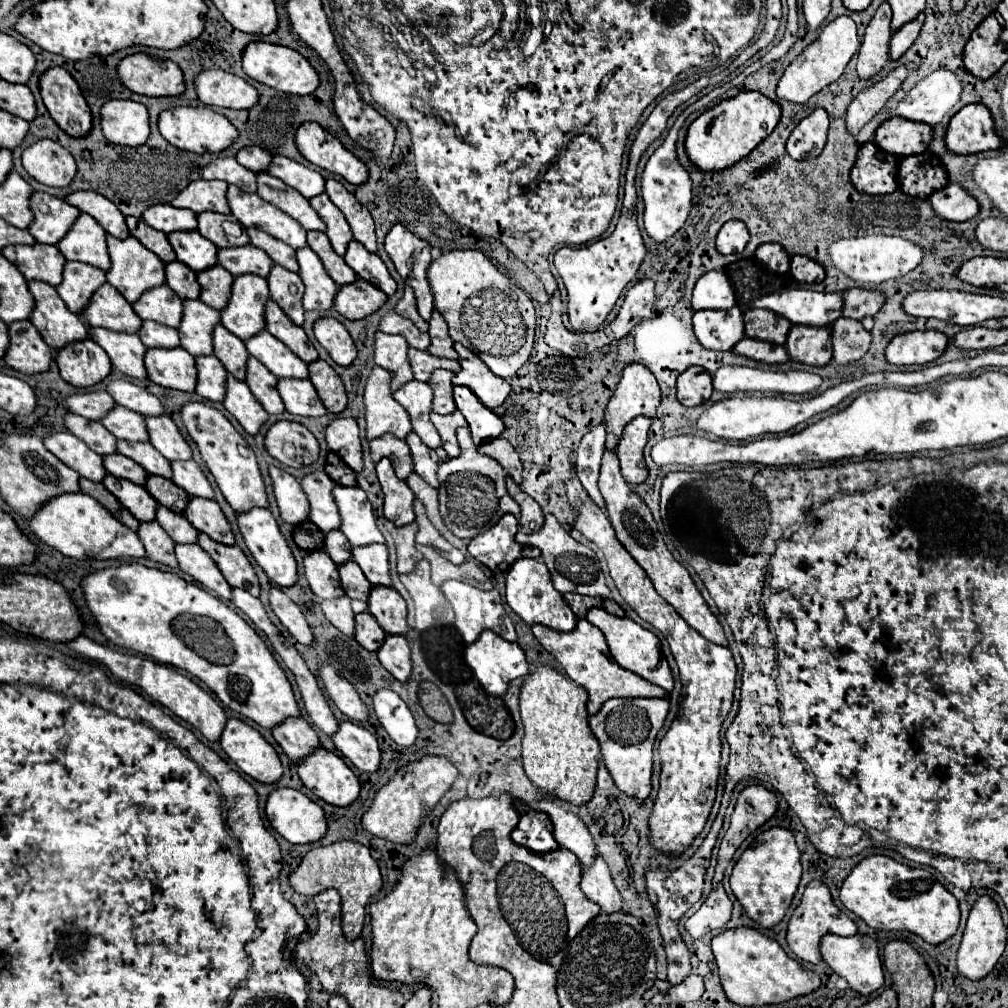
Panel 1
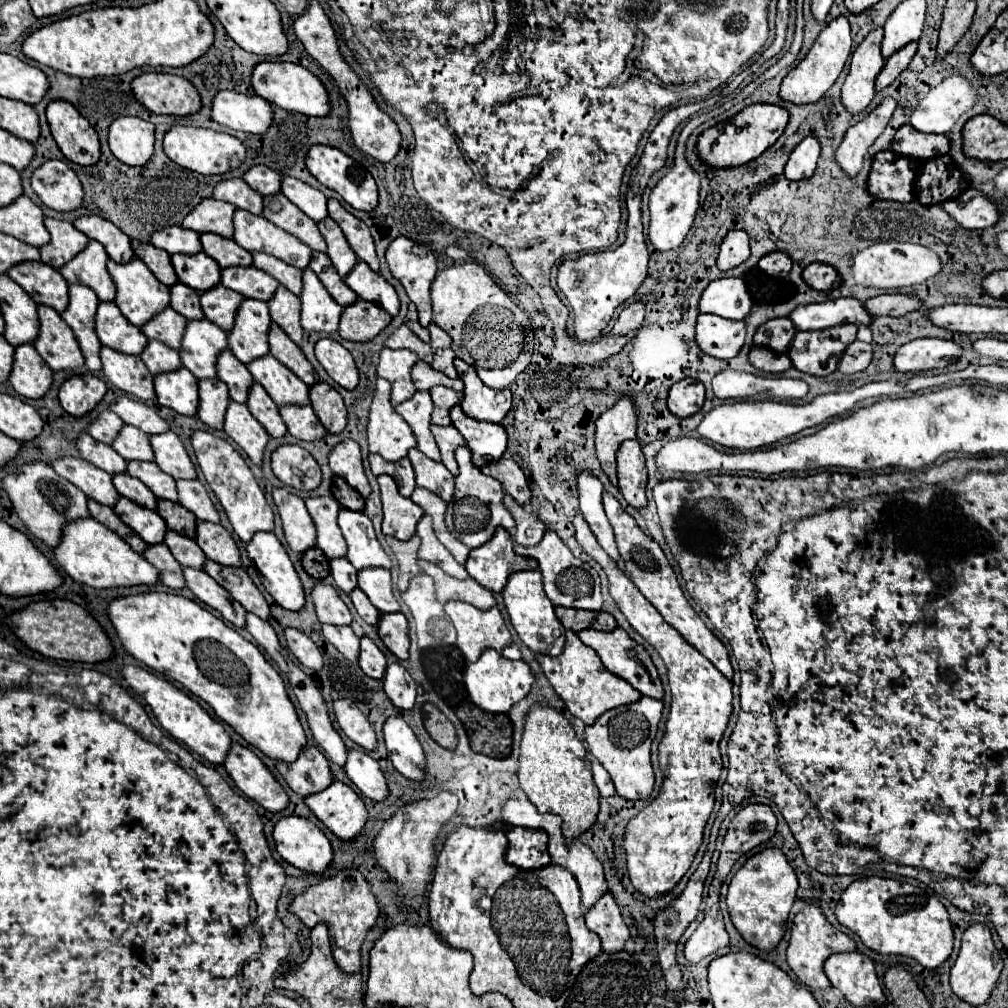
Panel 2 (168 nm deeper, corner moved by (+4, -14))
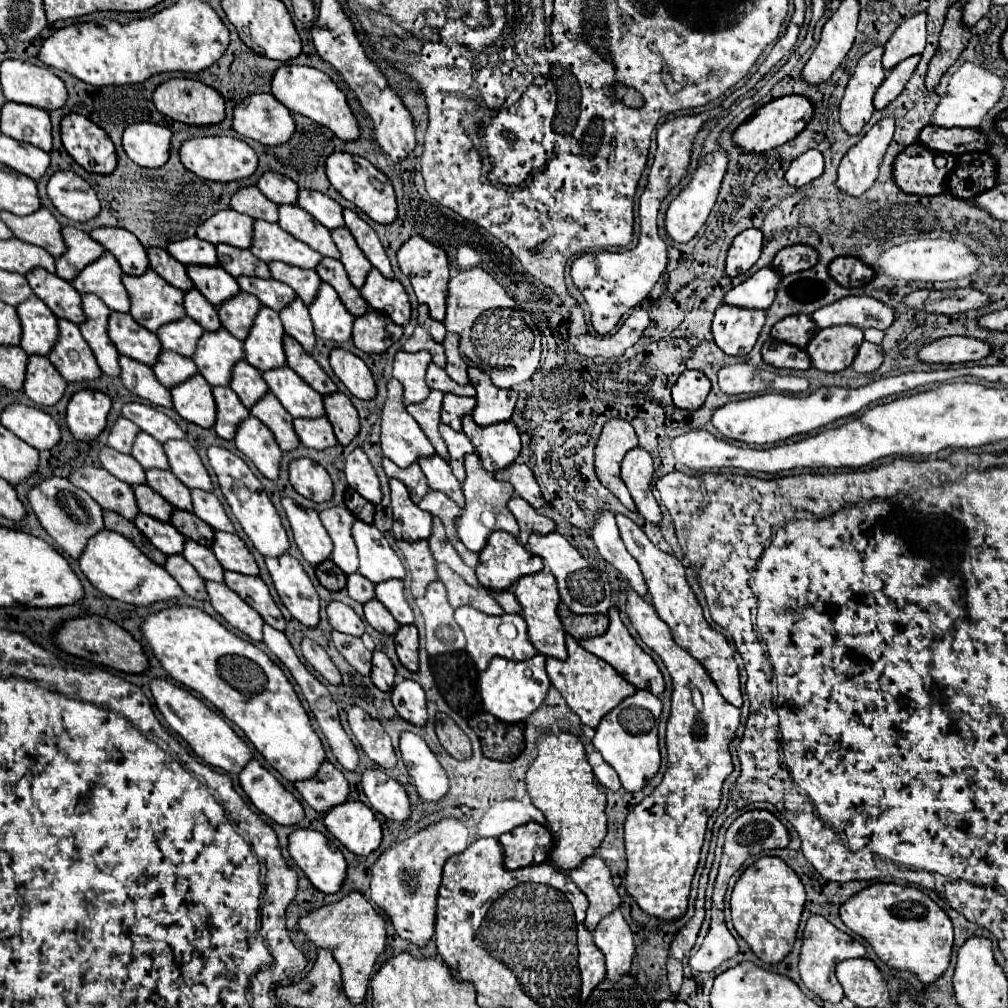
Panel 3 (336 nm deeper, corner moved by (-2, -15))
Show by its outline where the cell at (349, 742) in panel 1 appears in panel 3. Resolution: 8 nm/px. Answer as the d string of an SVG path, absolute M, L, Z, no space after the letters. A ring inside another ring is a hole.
M365 769L361 775L361 787L373 811L379 811L393 821L409 817L409 799L405 789L381 769Z

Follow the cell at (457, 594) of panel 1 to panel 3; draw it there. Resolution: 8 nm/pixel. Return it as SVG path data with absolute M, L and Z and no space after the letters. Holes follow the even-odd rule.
M463 605L455 611L455 621L459 623L461 631L467 637L467 653L471 655L471 659L475 661L479 671L483 671L495 655L511 659L511 661L525 661L525 659L537 655L535 647L527 639L527 625L521 615L505 613L499 617L491 617L491 615L485 615L481 611L469 607L469 605Z

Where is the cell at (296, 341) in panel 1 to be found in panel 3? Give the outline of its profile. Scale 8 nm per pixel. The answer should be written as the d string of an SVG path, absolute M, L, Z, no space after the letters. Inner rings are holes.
M285 335L283 339L283 349L285 349L285 355L287 355L287 365L305 381L309 383L317 393L321 395L329 395L329 393L335 393L337 387L335 383L325 375L325 371L317 365L317 361L305 353L305 349L289 335Z

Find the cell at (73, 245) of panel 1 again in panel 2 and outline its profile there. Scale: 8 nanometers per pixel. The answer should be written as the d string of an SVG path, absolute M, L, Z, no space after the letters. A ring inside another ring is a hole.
M89 242L89 246L67 262L59 272L69 284L85 284L99 296L101 302L115 300L115 284L107 272L107 252L99 242Z

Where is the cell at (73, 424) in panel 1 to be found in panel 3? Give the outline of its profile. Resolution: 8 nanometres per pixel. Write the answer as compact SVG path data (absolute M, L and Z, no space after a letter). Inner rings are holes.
M103 447L99 453L99 461L109 473L129 485L145 483L145 469L131 455L113 451L111 447Z

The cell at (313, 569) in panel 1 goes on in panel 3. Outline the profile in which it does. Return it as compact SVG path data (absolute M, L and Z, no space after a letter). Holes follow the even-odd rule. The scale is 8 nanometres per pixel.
M331 601L327 605L327 615L329 615L329 623L335 631L349 633L349 635L355 635L355 637L361 637L363 631L365 631L361 617L349 605L345 605L341 601Z

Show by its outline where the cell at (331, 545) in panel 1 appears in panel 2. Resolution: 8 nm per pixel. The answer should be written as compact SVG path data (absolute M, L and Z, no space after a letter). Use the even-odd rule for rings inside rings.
M347 558L331 560L331 576L335 584L347 594L357 588L357 570L351 566L351 562L347 562Z

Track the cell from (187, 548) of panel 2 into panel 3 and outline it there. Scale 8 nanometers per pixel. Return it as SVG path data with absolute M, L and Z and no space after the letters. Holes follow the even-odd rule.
M187 539L185 547L183 547L183 557L197 569L197 573L205 581L207 579L209 581L223 581L223 567L209 547L203 547L203 545L195 543L193 539Z

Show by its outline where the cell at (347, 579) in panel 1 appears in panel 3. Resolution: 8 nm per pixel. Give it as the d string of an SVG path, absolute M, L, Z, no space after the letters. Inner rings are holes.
M371 599L369 603L363 605L365 609L365 619L367 623L375 629L375 631L381 631L381 633L387 633L387 635L393 635L399 627L399 623L393 619L393 615L385 609L383 603L379 603L377 599Z

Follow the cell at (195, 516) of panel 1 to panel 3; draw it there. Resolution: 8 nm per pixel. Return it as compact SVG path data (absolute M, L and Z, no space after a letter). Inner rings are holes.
M217 531L211 549L215 557L219 559L219 563L223 565L223 569L237 571L243 575L259 575L259 567L253 555L249 553L247 545L235 533Z

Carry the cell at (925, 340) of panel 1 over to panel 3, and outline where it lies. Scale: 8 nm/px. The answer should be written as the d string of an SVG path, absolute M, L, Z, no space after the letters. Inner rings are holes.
M943 337L919 351L921 363L969 363L987 357L991 347L971 337Z

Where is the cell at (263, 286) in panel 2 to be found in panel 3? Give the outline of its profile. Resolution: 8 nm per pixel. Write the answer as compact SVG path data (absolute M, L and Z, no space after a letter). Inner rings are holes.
M237 277L237 283L241 287L241 291L255 295L263 305L281 311L289 301L293 301L297 295L295 291L285 285L279 283L275 279L259 279L259 277Z

